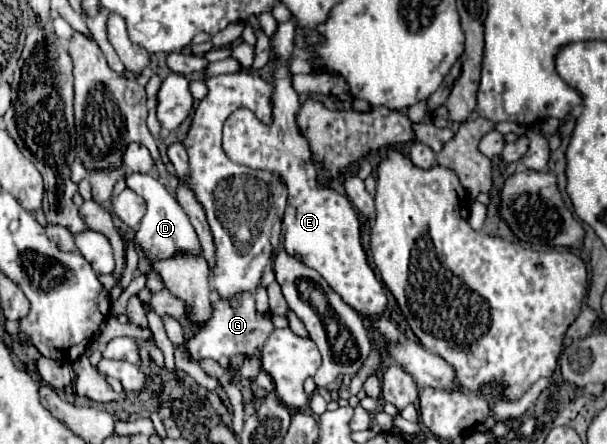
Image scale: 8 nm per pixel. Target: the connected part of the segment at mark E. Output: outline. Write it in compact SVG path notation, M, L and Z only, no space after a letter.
M294 22L278 24L278 30L272 38L272 48L280 58L280 64L274 72L276 90L272 96L272 124L266 126L258 122L252 112L234 112L224 124L224 152L236 164L272 170L284 178L288 186L288 206L282 222L286 252L320 272L330 288L338 292L342 300L360 316L366 320L380 318L386 312L388 298L382 282L368 264L368 256L360 240L358 210L344 194L334 192L332 188L318 182L318 170L312 166L312 162L308 162L308 140L304 134L300 134L300 126L296 126L300 100L290 86L290 72L286 66L294 54Z

